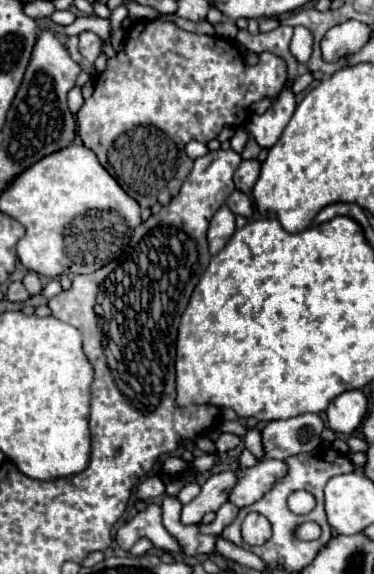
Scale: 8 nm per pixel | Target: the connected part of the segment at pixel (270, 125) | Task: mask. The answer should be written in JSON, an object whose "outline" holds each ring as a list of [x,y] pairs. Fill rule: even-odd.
{"outline":[[[285,85],[285,89],[275,97],[273,105],[263,115],[257,115],[249,121],[247,131],[255,137],[255,141],[261,147],[273,147],[273,143],[277,143],[285,125],[289,123],[295,105],[297,105],[295,93],[291,85]]]}

